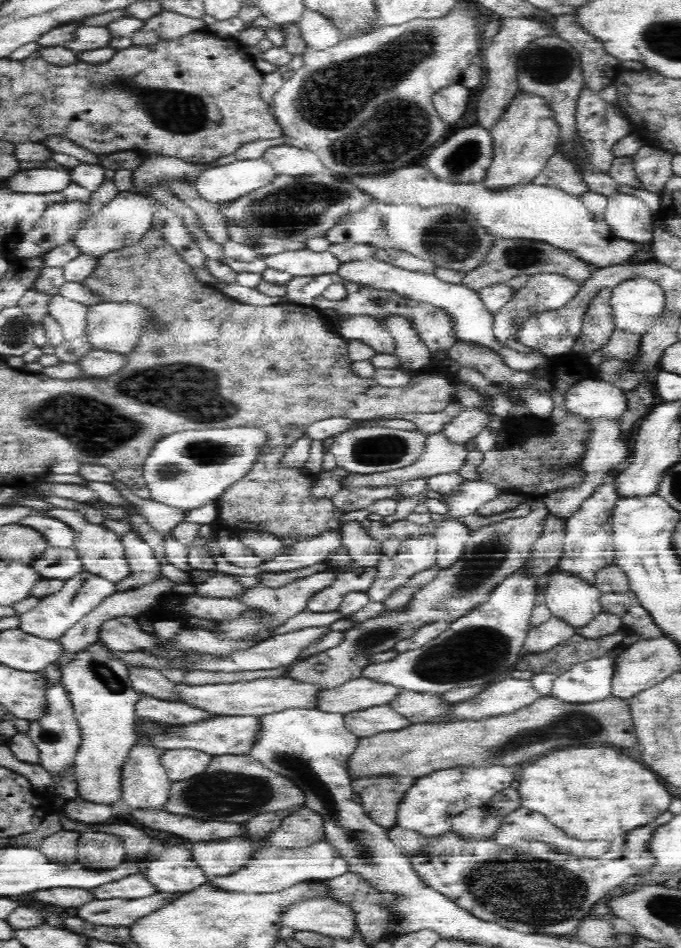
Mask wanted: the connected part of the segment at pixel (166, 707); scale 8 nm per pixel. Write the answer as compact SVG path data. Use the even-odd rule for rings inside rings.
M141 697L134 711L138 720L172 726L202 724L224 716L192 704L162 702L148 697Z

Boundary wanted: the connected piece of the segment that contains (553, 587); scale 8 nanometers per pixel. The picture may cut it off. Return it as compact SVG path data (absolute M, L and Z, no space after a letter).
M554 571L546 577L551 579L543 604L549 608L553 617L570 627L584 628L603 612L600 602L602 592L597 587L562 573L554 575Z

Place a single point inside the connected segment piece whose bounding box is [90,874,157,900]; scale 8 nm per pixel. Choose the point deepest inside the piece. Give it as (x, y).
(133, 887)

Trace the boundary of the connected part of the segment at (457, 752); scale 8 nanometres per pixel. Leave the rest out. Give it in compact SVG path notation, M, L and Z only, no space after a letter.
M545 696L529 706L520 708L511 714L486 716L479 720L461 719L448 723L432 722L413 724L401 730L382 732L376 736L361 738L354 756L350 760L349 775L368 777L373 775L394 775L418 778L426 774L457 765L494 765L506 767L522 766L554 751L554 748L582 746L582 744L616 744L616 746L636 746L639 744L636 726L632 719L632 706L628 700L614 696L595 702L570 703L558 698Z

